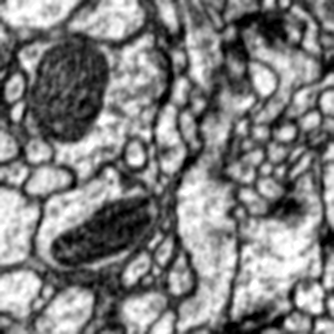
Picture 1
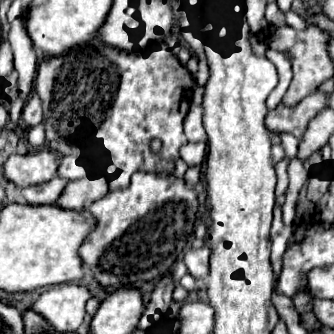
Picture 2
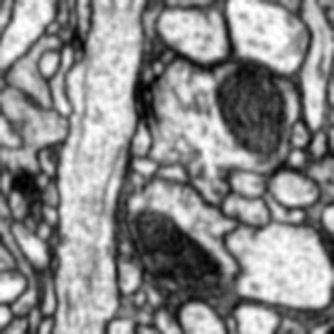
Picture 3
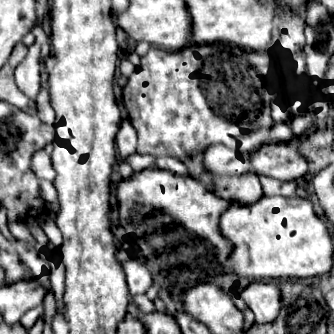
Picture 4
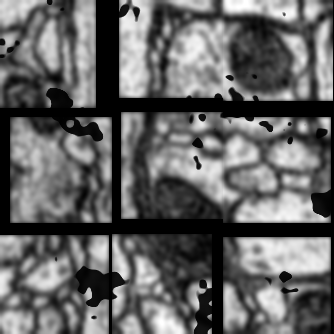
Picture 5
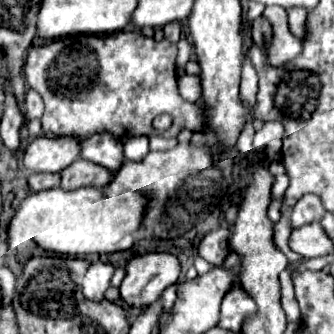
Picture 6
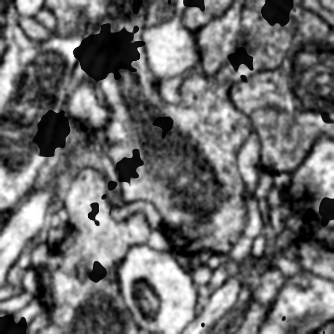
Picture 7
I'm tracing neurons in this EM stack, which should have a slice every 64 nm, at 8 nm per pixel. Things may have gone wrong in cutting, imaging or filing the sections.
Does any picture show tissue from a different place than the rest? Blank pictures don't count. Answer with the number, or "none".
7

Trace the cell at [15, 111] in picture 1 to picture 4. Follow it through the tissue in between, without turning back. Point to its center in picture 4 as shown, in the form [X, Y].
[281, 132]

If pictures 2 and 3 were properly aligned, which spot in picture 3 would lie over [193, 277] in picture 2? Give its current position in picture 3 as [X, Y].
[135, 291]

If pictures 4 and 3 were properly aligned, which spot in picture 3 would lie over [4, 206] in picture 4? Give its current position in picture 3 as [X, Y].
[7, 190]

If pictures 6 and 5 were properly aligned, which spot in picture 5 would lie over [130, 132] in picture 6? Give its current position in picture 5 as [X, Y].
[215, 126]

